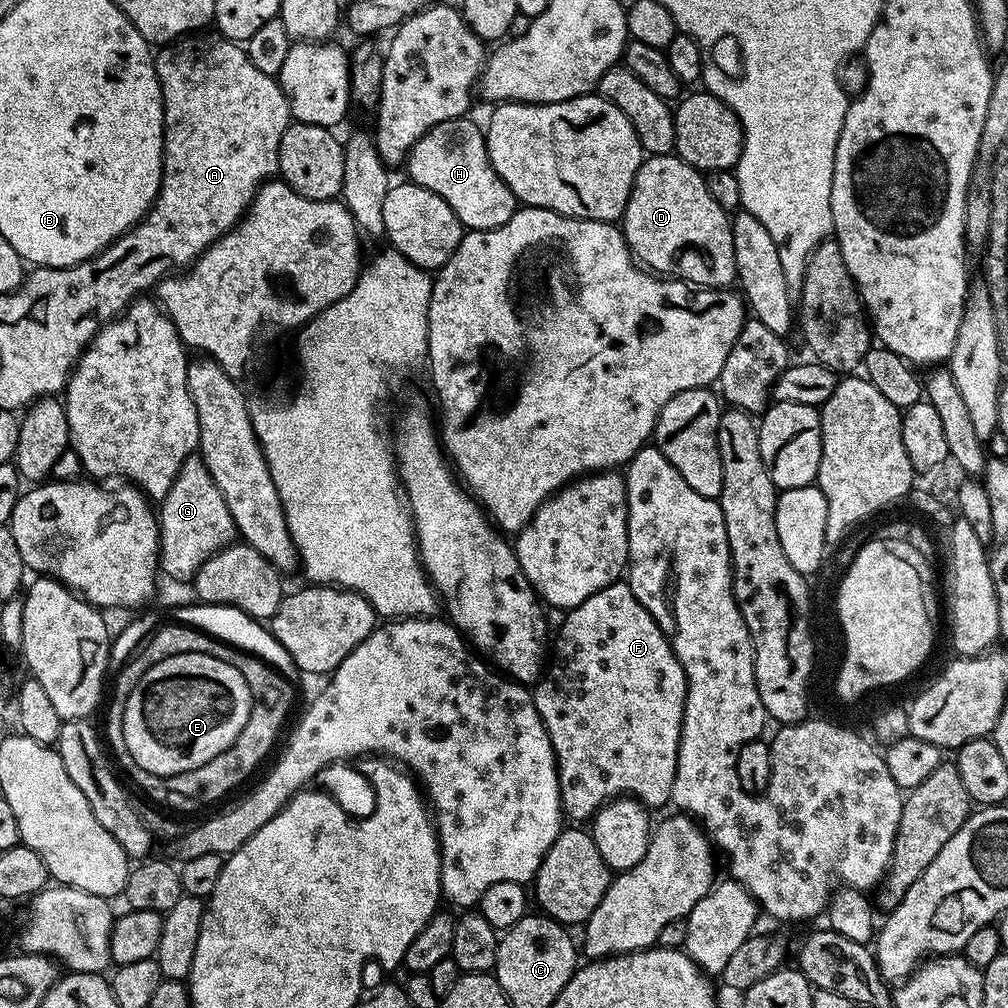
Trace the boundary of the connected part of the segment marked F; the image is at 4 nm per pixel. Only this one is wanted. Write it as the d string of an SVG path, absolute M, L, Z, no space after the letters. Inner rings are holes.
M626 582L611 584L590 594L590 598L586 598L586 602L582 602L568 612L566 622L563 623L551 645L550 656L550 663L531 689L531 694L534 706L546 726L546 734L550 734L550 746L556 755L556 769L560 779L560 807L564 809L565 817L572 822L591 821L602 805L609 804L617 797L638 800L652 810L662 807L664 803L667 805L672 798L688 683L686 674L682 670L670 642L658 626L656 616L650 610L646 610L646 606L642 606L642 602L638 602L638 598L634 598L634 590L630 590L630 586Z

